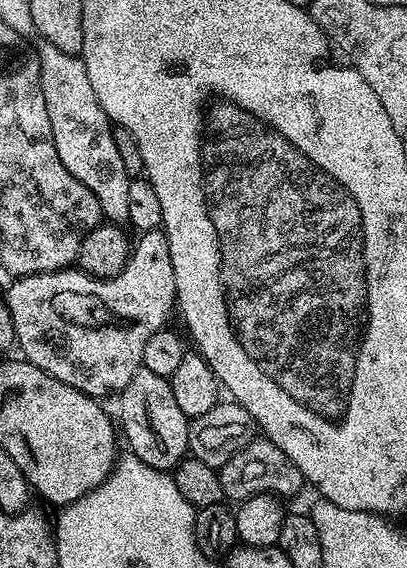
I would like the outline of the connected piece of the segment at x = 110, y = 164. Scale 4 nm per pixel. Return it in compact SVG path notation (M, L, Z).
M39 40L36 45L38 62L40 63L40 87L44 91L44 103L48 107L48 119L52 123L52 135L56 143L56 155L92 195L102 208L103 218L110 223L128 222L128 187L132 180L132 174L124 167L124 162L120 160L120 151L116 151L116 139L110 116L100 107L96 99L96 91L92 91L92 82L88 79L88 71L81 56L70 56L60 51L59 47L54 47L52 43Z

